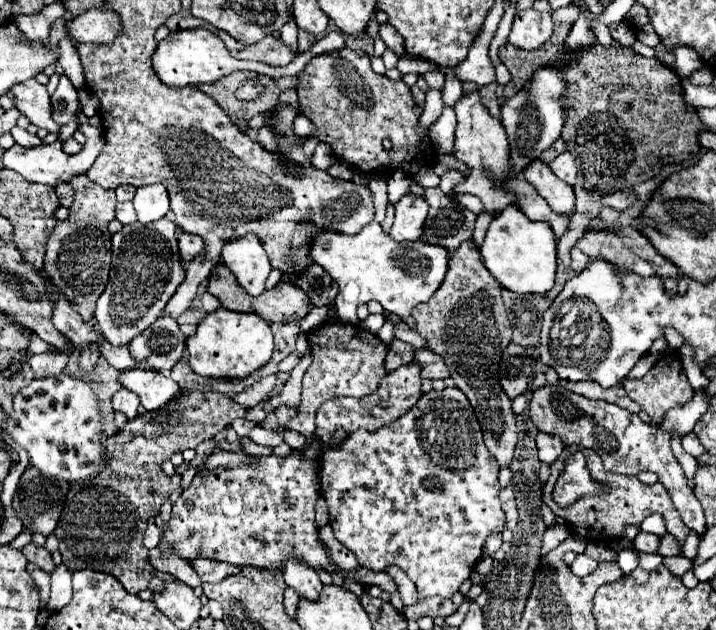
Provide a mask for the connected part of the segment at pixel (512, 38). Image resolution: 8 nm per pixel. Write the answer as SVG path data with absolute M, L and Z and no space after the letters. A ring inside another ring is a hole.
M530 8L515 15L515 23L509 33L509 43L519 49L541 47L553 33L551 13L539 13Z

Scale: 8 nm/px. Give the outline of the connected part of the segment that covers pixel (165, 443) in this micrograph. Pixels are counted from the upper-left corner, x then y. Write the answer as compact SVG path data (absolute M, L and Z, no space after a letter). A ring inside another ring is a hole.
M181 391L169 407L163 407L161 411L147 411L143 415L137 415L133 421L129 421L123 431L107 439L105 447L105 465L103 471L91 479L77 481L71 485L63 513L59 517L55 535L59 539L59 553L63 557L63 565L73 573L77 569L95 569L103 573L115 575L121 585L129 593L139 593L149 587L149 581L153 579L155 567L149 563L149 549L141 543L141 535L145 533L145 527L153 515L159 515L159 507L169 499L173 491L161 491L161 483L167 485L167 477L161 471L161 463L167 461L173 453L195 449L201 441L211 439L221 429L231 425L235 419L247 415L247 407L239 405L231 397L217 393L217 391Z

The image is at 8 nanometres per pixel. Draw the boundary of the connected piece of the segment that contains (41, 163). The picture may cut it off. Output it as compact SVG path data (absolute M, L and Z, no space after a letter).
M89 123L80 126L80 131L86 136L85 147L81 153L77 155L67 155L59 141L51 143L51 145L37 145L37 147L23 147L23 145L13 145L11 149L5 151L3 155L3 167L5 169L13 169L17 173L21 173L27 181L37 181L37 183L47 183L47 185L55 185L57 181L69 181L73 175L79 173L87 173L89 167L93 165L93 161L97 159L97 155L101 153L103 147L103 135L99 127L93 127Z

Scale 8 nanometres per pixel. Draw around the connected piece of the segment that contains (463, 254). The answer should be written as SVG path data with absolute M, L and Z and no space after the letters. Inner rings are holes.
M471 239L461 243L461 247L451 255L449 271L441 287L427 303L417 305L411 315L417 321L417 333L427 341L427 349L445 359L455 385L473 405L487 449L495 455L501 467L509 465L519 441L519 433L511 399L497 383L497 367L501 353L511 343L511 323L501 301L501 285L483 265L479 249Z

